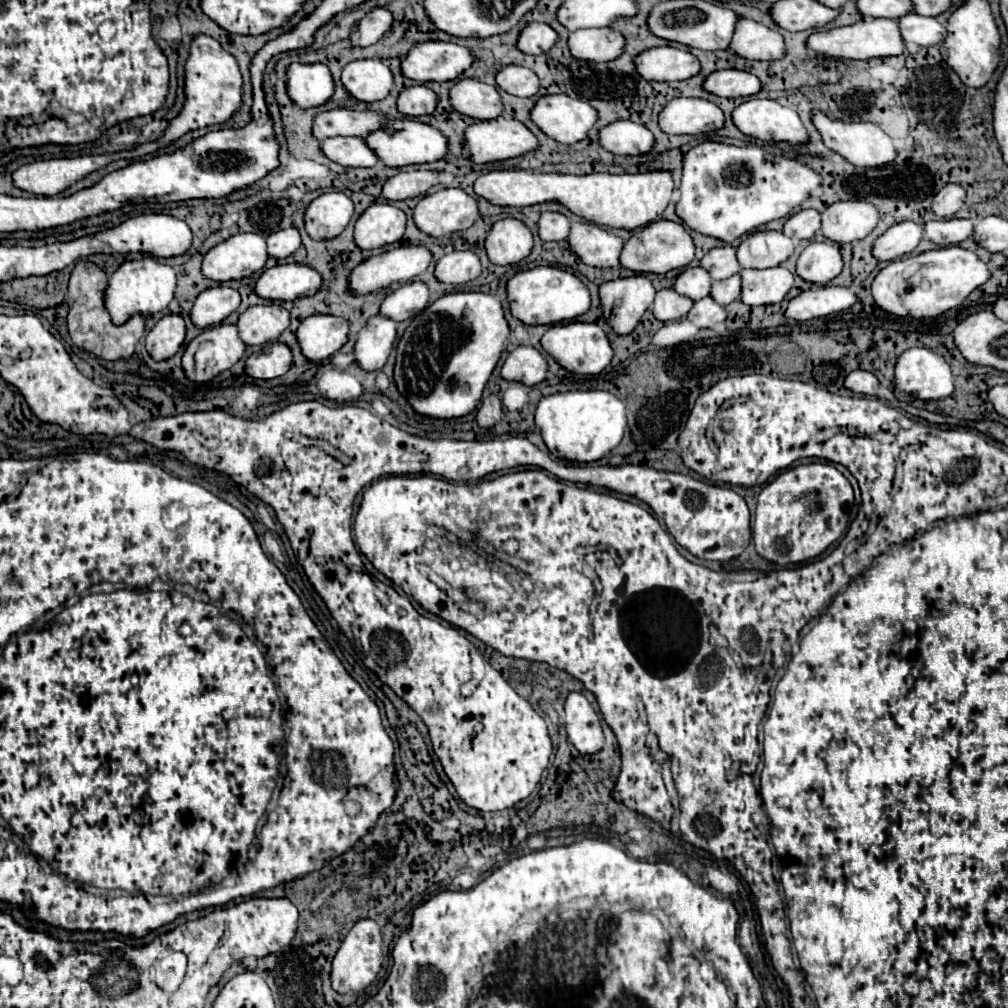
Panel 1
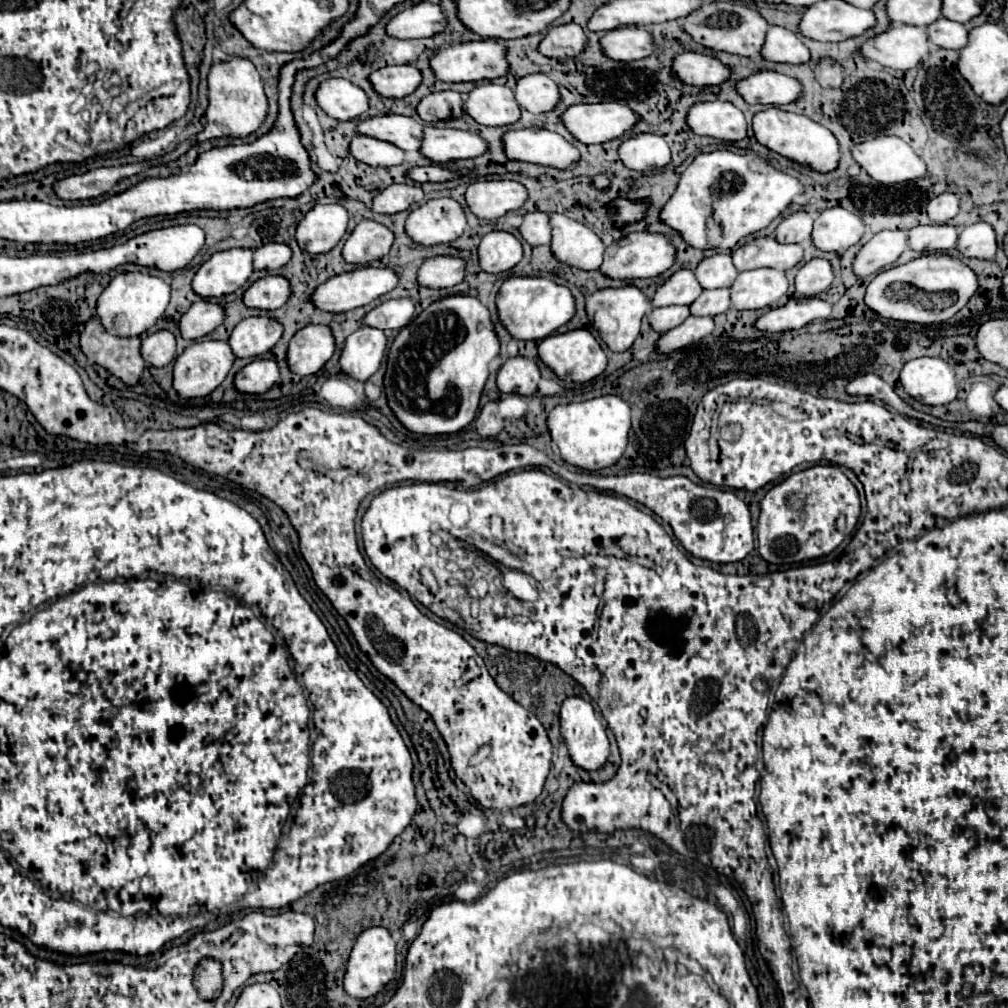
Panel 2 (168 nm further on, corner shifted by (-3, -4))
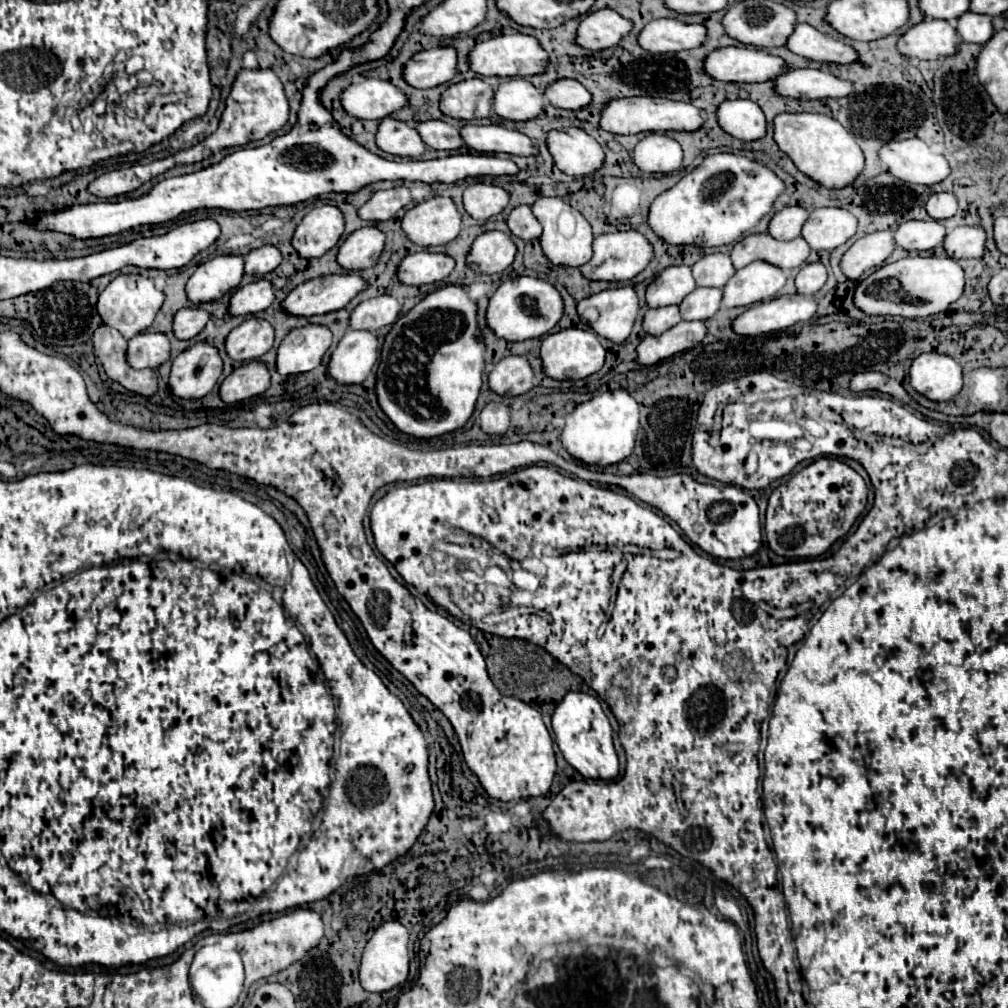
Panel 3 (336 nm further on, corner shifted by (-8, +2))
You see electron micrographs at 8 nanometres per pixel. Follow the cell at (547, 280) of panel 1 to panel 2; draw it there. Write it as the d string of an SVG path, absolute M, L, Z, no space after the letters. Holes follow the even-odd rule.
M511 276L503 282L497 292L497 312L501 324L519 340L543 340L551 336L559 326L567 324L577 308L575 298L567 286L555 284L549 278L531 278L531 276Z

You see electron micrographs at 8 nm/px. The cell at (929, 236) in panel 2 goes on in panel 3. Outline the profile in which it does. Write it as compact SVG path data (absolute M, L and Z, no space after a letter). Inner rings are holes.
M910 220L902 222L896 232L894 240L900 248L908 252L922 252L922 250L932 250L944 240L944 226L940 226L936 220Z

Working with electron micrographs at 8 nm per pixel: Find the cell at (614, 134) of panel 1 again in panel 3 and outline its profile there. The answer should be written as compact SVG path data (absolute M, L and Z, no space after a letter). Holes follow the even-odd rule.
M652 132L642 138L632 156L636 166L646 174L668 174L682 164L680 144L662 132Z

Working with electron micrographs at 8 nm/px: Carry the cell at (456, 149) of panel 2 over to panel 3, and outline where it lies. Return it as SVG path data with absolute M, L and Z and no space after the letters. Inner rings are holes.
M464 126L460 130L464 134L464 142L476 152L492 152L492 154L516 154L516 156L534 156L538 152L532 138L518 130L510 130L504 126Z

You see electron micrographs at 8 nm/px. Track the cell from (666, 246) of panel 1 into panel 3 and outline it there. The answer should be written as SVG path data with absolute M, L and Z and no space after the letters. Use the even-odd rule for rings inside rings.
M614 232L614 234L600 234L592 242L592 258L580 266L580 272L588 280L606 280L606 282L626 282L640 274L648 262L652 260L652 246L648 246L646 238L636 232Z

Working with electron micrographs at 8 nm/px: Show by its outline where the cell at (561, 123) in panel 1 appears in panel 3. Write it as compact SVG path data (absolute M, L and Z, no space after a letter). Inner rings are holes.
M638 96L618 98L604 108L600 126L612 134L638 134L638 132L696 132L704 124L704 112L688 102L676 102L666 98Z

